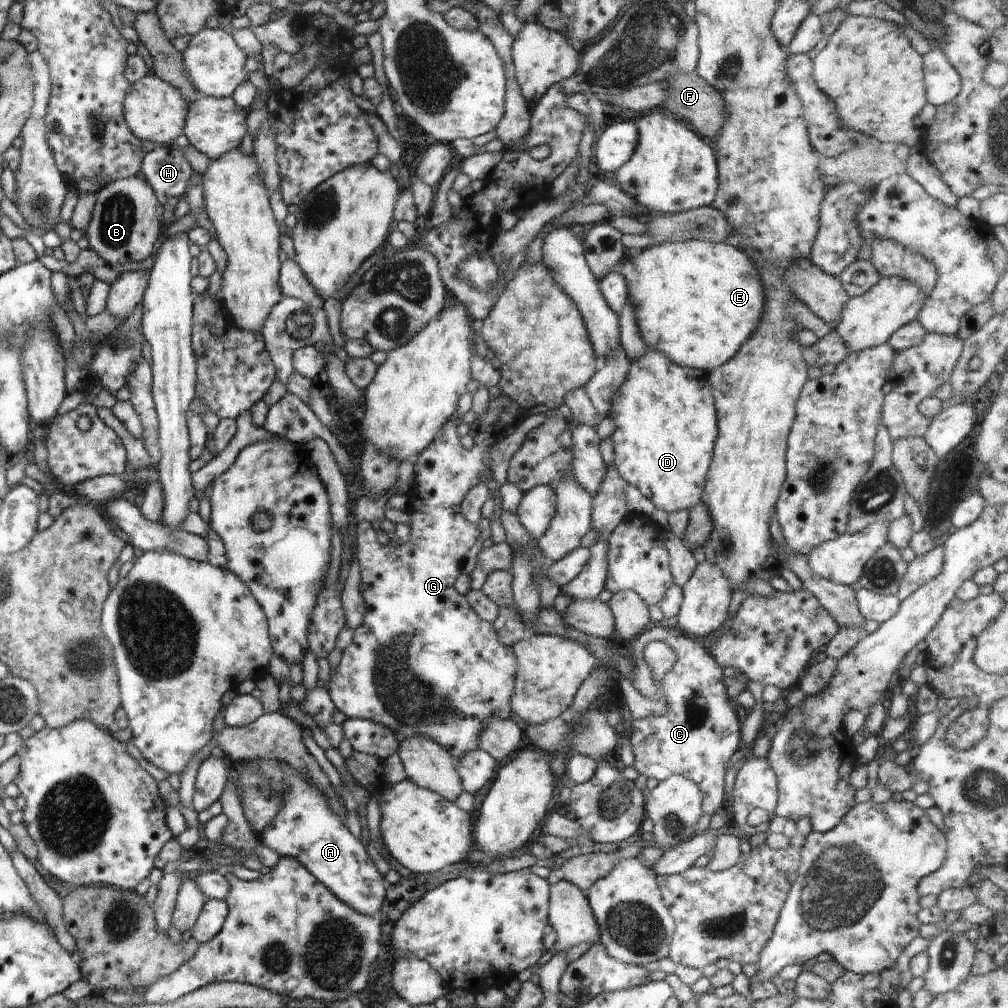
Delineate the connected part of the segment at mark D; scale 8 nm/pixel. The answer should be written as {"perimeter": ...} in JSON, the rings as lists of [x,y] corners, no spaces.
{"perimeter":[[[647,345],[647,352],[639,360],[631,362],[626,379],[617,389],[617,392],[614,392],[613,399],[610,402],[608,417],[611,418],[615,425],[615,430],[611,437],[615,455],[613,466],[628,485],[638,488],[642,495],[653,503],[656,509],[661,509],[666,513],[680,511],[681,509],[690,510],[700,503],[704,494],[706,474],[713,458],[716,438],[718,438],[717,411],[715,410],[714,396],[710,392],[708,376],[704,376],[704,373],[700,373],[696,369],[672,363],[662,352]]]}

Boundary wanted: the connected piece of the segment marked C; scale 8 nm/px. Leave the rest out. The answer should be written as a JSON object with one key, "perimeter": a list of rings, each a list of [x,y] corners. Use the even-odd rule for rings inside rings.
{"perimeter":[[[654,626],[636,638],[631,663],[634,689],[645,698],[661,693],[667,705],[665,714],[631,719],[633,768],[647,779],[662,781],[681,775],[692,780],[702,796],[702,813],[712,817],[723,809],[727,763],[741,748],[741,726],[732,692],[722,683],[722,668],[711,656],[707,642],[685,636],[678,628],[664,626]],[[651,641],[664,642],[676,656],[673,668],[658,682],[653,678],[643,654]]]}

